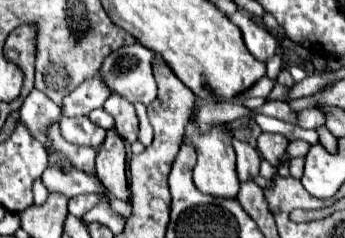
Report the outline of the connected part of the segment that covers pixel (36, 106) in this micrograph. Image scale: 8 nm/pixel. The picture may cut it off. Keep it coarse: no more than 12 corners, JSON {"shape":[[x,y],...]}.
{"shape":[[34,88],[20,108],[20,118],[48,148],[44,130],[60,120],[56,106]]}

